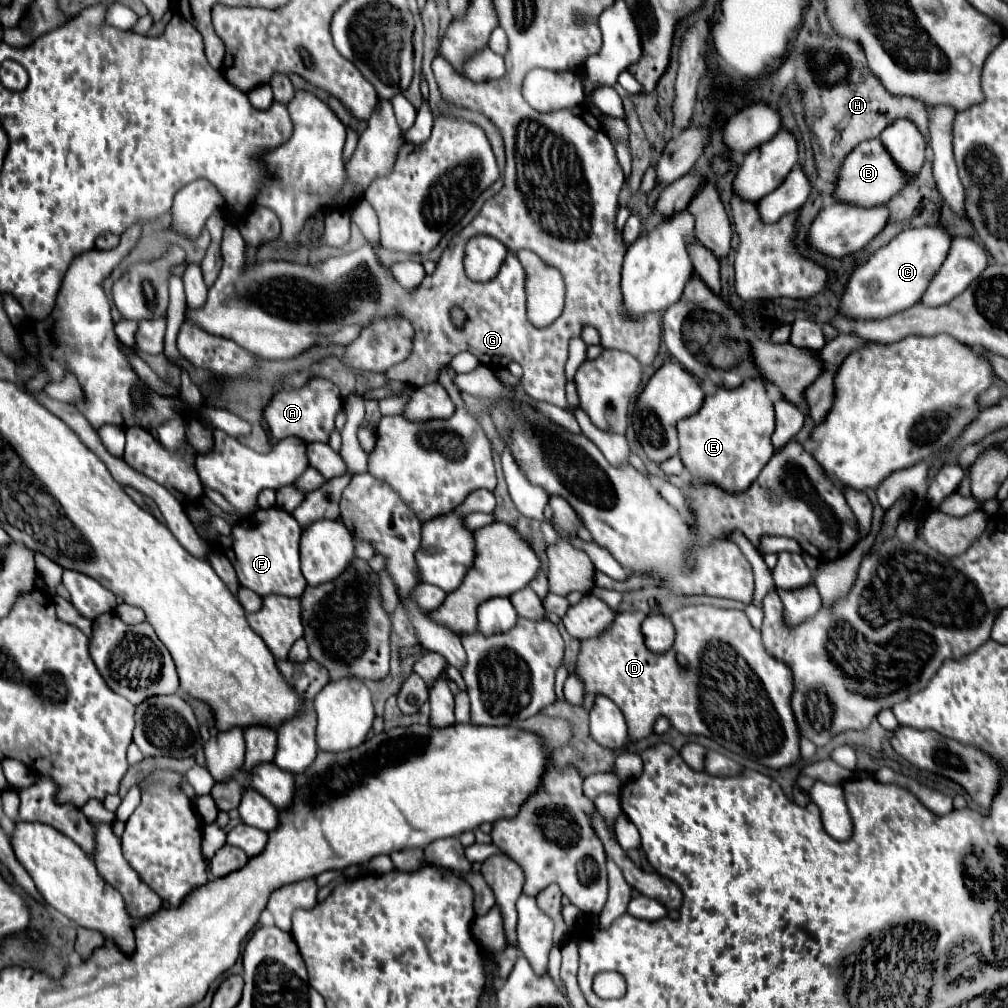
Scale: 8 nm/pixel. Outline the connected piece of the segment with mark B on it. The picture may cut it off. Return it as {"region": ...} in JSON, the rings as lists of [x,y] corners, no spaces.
{"region":[[[869,139],[869,141],[863,141],[861,145],[857,145],[849,153],[849,157],[845,157],[843,165],[837,171],[837,181],[835,181],[835,189],[833,189],[831,197],[833,197],[833,201],[845,201],[849,205],[865,205],[869,209],[869,207],[885,205],[891,197],[897,195],[897,191],[905,183],[909,183],[909,179],[891,161],[891,157],[885,151],[885,147],[881,145],[881,141]]]}

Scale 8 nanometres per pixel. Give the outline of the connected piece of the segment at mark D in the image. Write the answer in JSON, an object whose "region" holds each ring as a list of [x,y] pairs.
{"region":[[[705,605],[683,607],[675,611],[675,645],[663,655],[651,653],[643,643],[641,624],[645,617],[641,611],[617,613],[615,623],[601,637],[581,641],[575,667],[575,675],[585,685],[585,693],[605,695],[615,701],[627,719],[629,735],[633,741],[647,737],[655,725],[655,719],[665,715],[669,717],[673,729],[679,733],[711,737],[725,749],[757,761],[769,769],[783,769],[799,759],[799,731],[791,711],[791,669],[765,653],[761,645],[761,633],[751,627],[743,611]]]}

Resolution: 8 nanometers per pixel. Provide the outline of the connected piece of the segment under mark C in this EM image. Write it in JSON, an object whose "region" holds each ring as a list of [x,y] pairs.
{"region":[[[915,227],[901,231],[893,241],[871,255],[867,263],[857,267],[841,295],[839,315],[851,321],[885,319],[893,313],[913,307],[947,257],[951,237],[937,227]]]}

